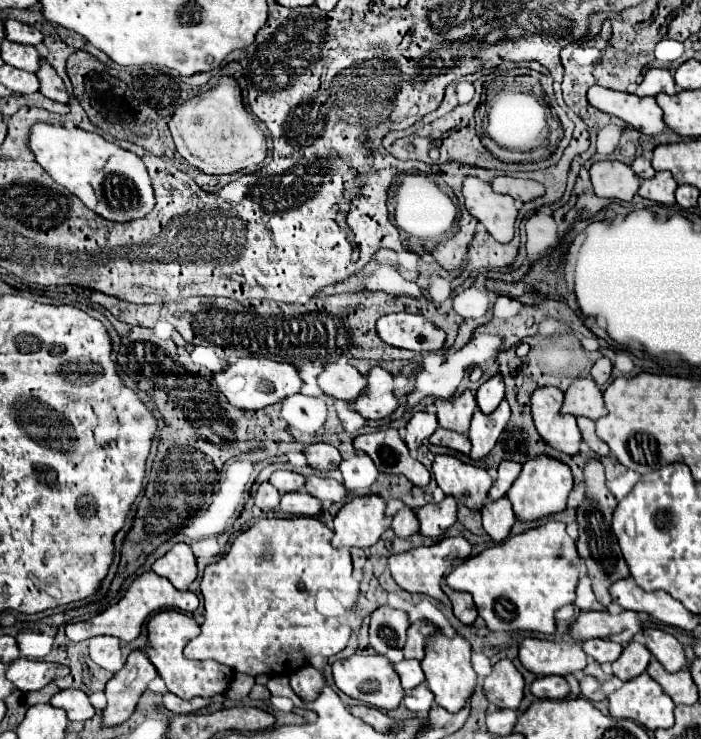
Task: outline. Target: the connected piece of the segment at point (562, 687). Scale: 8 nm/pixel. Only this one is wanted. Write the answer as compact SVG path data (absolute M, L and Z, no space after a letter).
M541 677L533 683L531 687L531 693L539 699L565 699L571 691L569 691L569 685L563 677Z

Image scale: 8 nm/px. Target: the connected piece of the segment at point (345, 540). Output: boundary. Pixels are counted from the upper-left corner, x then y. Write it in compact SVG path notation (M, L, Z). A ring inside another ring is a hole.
M379 495L369 497L355 497L347 505L343 505L335 517L335 535L333 535L333 547L371 547L379 541L381 533L389 527L391 519L385 517L385 501Z

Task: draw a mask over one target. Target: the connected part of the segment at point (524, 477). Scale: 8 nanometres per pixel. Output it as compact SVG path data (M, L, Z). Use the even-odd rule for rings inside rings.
M529 459L523 465L523 471L519 475L519 479L511 485L511 489L507 491L507 499L513 505L513 513L519 521L527 523L527 521L537 521L541 517L547 515L555 515L567 509L567 495L573 489L573 477L571 477L571 469L567 469L563 463L559 463L557 459Z

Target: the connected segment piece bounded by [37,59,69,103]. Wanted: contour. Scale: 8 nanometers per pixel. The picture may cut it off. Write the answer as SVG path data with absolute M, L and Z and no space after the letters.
M43 59L43 67L39 69L37 73L39 81L41 81L41 93L57 103L67 103L69 101L69 95L67 95L67 89L61 81L61 77L55 73L55 69Z

